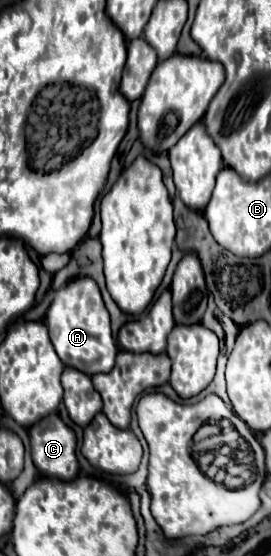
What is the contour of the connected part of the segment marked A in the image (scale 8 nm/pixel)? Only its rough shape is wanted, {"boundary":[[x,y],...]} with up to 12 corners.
{"boundary":[[75,277],[45,315],[67,367],[111,371],[117,345],[97,283]]}

